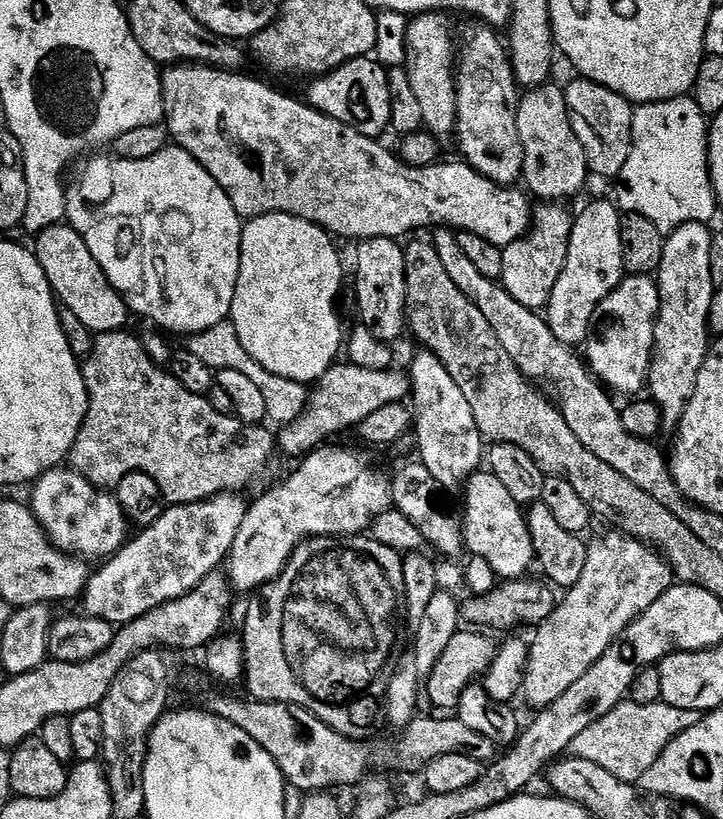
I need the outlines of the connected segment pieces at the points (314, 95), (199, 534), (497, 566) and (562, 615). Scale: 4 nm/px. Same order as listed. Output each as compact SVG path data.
M375 59L350 60L340 68L315 77L308 88L307 103L330 118L358 130L364 136L383 137L392 122L392 94L389 73Z
M225 494L211 496L209 500L199 500L193 504L165 507L164 513L151 526L137 531L119 552L97 567L100 569L97 570L96 577L89 582L88 589L84 592L83 615L105 620L114 626L123 626L142 618L144 614L150 614L150 610L166 602L174 602L193 592L206 577L219 569L216 568L219 564L221 567L227 561L246 511L246 500L242 497L240 494Z
M482 470L469 477L464 486L466 494L466 514L462 516L464 543L472 556L478 556L488 561L489 569L500 575L501 581L519 580L529 575L528 567L535 565L533 538L529 532L527 517L523 507L514 502L510 492L496 475Z
M619 530L609 533L609 536L602 537L596 545L593 543L589 547L581 578L576 585L567 589L565 596L568 597L565 600L563 597L557 603L553 613L535 629L536 637L530 640L522 696L533 704L533 709L549 708L551 704L558 702L558 698L562 698L562 694L566 694L566 690L574 686L576 676L572 668L579 669L581 666L593 664L646 609L654 606L654 602L658 602L658 598L662 598L662 594L666 594L666 590L674 583L671 568L655 548L641 540L633 540Z

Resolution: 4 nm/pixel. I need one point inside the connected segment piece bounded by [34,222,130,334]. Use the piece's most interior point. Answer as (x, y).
(77, 281)

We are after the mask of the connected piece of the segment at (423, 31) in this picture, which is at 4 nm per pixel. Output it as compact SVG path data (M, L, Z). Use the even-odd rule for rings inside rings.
M443 11L417 15L409 23L407 36L406 69L414 96L422 108L423 127L440 138L456 127L456 78L447 18Z

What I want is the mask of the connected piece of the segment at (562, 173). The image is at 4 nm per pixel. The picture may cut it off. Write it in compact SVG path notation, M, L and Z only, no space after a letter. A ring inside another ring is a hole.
M555 82L527 89L518 100L516 125L524 151L522 180L528 183L527 191L533 197L541 196L540 200L544 202L560 202L564 200L563 196L574 195L580 183L590 176L590 169L586 150L582 150L578 134L574 134L565 89Z

